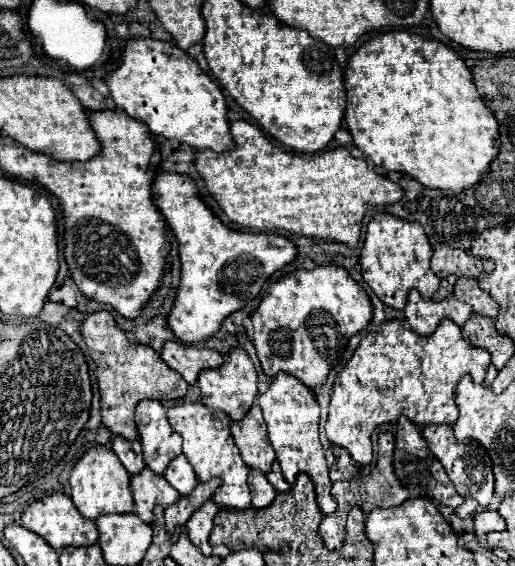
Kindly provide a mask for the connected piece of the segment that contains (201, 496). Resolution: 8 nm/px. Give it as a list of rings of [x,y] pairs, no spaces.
[[[212,478],[208,482],[198,482],[198,486],[184,498],[180,498],[176,504],[166,508],[166,532],[174,534],[176,526],[184,526],[190,516],[206,502],[212,498],[216,488],[220,486],[220,478]]]

